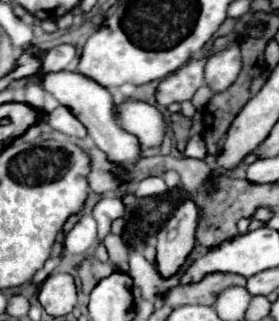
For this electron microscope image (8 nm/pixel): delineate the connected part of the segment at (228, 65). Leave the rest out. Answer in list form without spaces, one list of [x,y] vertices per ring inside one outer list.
[[[231,43],[227,49],[217,51],[209,57],[205,65],[205,83],[211,87],[213,93],[225,91],[241,71],[241,55],[239,43]]]

